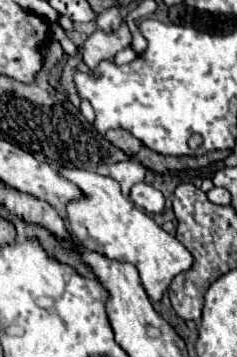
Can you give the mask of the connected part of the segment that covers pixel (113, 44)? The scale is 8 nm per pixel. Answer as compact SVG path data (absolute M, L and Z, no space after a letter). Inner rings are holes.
M121 23L121 27L115 31L97 29L93 35L85 39L81 59L87 67L91 67L91 65L97 65L103 57L113 57L115 53L125 49L129 43L131 43L131 31L127 23Z

